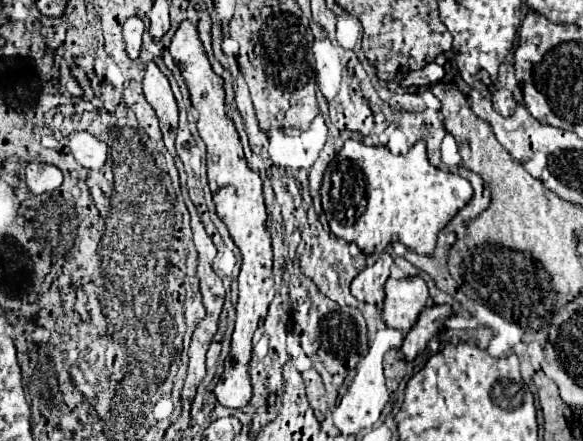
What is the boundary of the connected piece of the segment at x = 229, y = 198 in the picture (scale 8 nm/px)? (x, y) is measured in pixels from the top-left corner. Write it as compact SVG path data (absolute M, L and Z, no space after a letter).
M181 22L169 52L179 66L185 84L191 94L191 104L199 112L197 130L207 146L207 182L213 192L213 202L217 208L219 218L229 230L231 240L241 252L241 272L239 272L239 300L237 300L237 316L235 316L235 330L231 336L231 352L225 360L225 370L221 380L215 386L217 402L225 408L243 408L251 400L251 382L247 376L247 366L251 360L251 338L257 330L259 322L265 320L267 308L275 296L273 274L271 274L271 234L267 230L267 212L263 204L263 182L257 172L249 170L239 136L235 132L233 122L225 114L225 92L223 80L211 70L211 64L205 56L197 30L191 22Z

